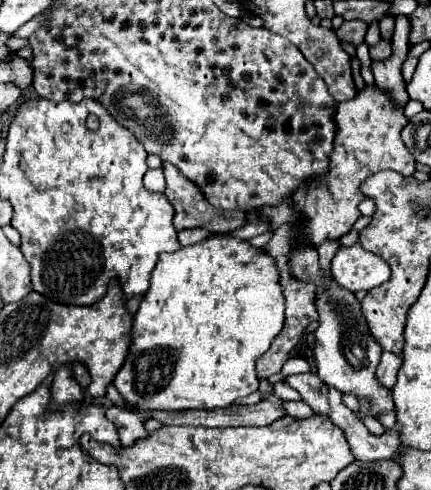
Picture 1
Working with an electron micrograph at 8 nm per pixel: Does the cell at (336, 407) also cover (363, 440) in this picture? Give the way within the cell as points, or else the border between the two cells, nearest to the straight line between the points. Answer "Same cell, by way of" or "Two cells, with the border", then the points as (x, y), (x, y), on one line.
Same cell, by way of (350, 422)

